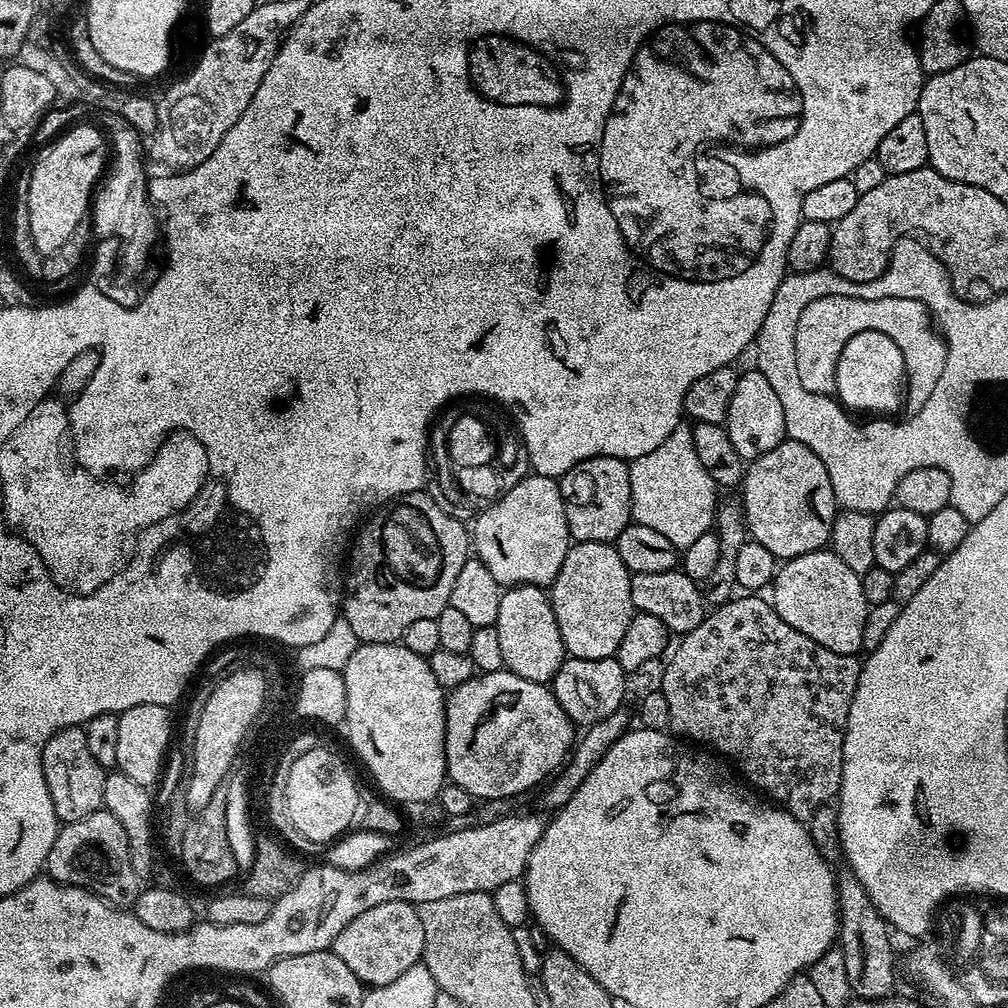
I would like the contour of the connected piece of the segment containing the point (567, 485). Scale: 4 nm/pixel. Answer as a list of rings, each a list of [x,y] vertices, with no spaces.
[[[599,456],[593,460],[583,460],[565,476],[559,477],[566,522],[573,541],[612,544],[633,523],[630,488],[633,473],[628,468],[629,465],[623,460]]]

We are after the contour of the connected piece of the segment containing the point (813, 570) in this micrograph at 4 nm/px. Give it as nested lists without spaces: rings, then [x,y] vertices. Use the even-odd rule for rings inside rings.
[[[832,551],[811,552],[793,560],[783,561],[774,577],[771,592],[770,603],[777,614],[786,622],[790,622],[794,630],[802,630],[806,638],[814,638],[818,646],[826,646],[826,650],[834,650],[834,654],[847,656],[856,656],[861,651],[862,630],[866,624],[866,614],[870,605],[862,590],[861,576],[850,570],[850,566],[846,566],[846,562],[842,562],[842,558],[835,556]]]

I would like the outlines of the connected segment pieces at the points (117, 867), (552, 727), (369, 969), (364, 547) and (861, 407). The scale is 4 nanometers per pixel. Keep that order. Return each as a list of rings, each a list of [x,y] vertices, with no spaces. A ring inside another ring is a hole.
[[[106,810],[86,814],[86,818],[64,824],[57,831],[46,872],[60,884],[75,884],[77,888],[89,889],[117,906],[135,905],[142,890],[142,877],[132,865],[126,830],[122,828],[122,822]]]
[[[507,670],[477,674],[471,680],[451,689],[444,706],[447,779],[480,802],[517,798],[523,792],[530,791],[535,784],[543,785],[569,759],[577,736],[572,719],[568,717],[566,710],[562,710],[548,684],[530,682]],[[484,708],[496,709],[484,720]]]
[[[382,903],[354,918],[335,940],[332,950],[342,958],[350,970],[354,970],[361,983],[380,987],[394,982],[410,966],[421,961],[425,948],[425,928],[419,909],[410,903]]]
[[[424,490],[396,497],[373,511],[370,519],[372,521],[368,525],[365,523],[359,529],[355,537],[356,546],[353,550],[351,547],[350,559],[346,564],[342,619],[350,622],[350,630],[354,630],[361,645],[394,644],[414,622],[422,618],[435,620],[451,605],[458,574],[462,574],[462,566],[470,558],[470,532],[465,521],[446,514],[446,510],[437,506],[431,495]]]
[[[862,332],[862,334],[858,334],[856,338],[852,338],[850,342],[848,342],[848,346],[842,350],[842,354],[836,358],[836,374],[838,374],[838,390],[840,390],[840,398],[842,398],[842,402],[844,402],[844,406],[846,406],[846,410],[850,412],[850,414],[854,414],[854,416],[862,416],[864,414],[864,410],[868,408],[870,410],[870,414],[872,416],[884,416],[884,418],[888,418],[888,424],[890,424],[890,418],[894,418],[894,422],[896,422],[896,426],[902,426],[904,424],[904,386],[900,384],[900,354],[898,354],[898,350],[896,350],[896,346],[892,344],[892,340],[890,338],[886,338],[884,334],[878,334],[878,332]]]

